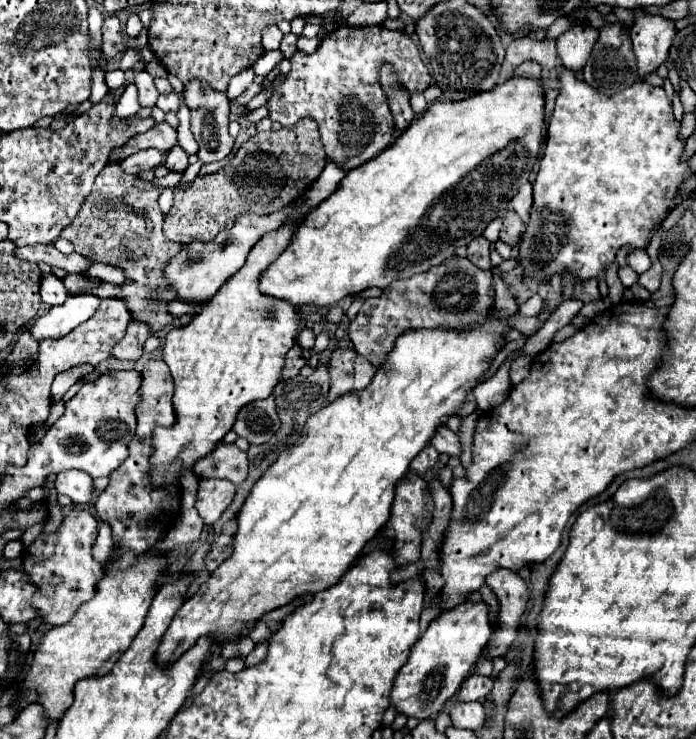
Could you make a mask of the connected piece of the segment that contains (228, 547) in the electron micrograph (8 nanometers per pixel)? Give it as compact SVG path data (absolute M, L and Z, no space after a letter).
M218 535L210 547L210 551L204 557L204 567L212 573L222 561L230 557L232 551L232 537L230 535Z

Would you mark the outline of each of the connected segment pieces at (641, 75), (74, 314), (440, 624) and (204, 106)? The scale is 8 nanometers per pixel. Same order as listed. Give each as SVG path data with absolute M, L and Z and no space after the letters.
M640 9L636 11L634 25L630 29L630 37L634 43L634 55L636 55L636 75L638 81L644 81L650 73L656 73L656 69L666 61L670 43L676 35L674 23L666 23L666 19L658 15L644 15Z
M92 293L68 295L64 305L52 307L46 315L38 317L32 323L30 333L36 341L60 339L68 335L72 329L76 329L80 323L88 321L98 309L98 305L100 305L100 299Z
M462 603L450 611L440 613L426 633L414 643L410 657L402 671L396 675L390 703L396 713L416 719L430 719L442 705L458 693L460 685L468 677L468 671L482 655L486 639L492 635L492 625L488 621L488 607L484 603Z
M194 81L194 83L186 85L184 101L192 111L192 127L190 129L192 129L194 139L198 141L198 159L200 159L200 163L212 163L212 161L224 159L234 147L234 139L228 133L230 99L226 97L226 93L210 91L210 87L202 85L200 81Z

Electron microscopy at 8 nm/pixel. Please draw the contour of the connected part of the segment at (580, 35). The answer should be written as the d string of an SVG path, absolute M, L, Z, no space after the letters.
M574 25L564 35L558 37L558 55L562 59L562 65L572 71L582 71L594 43L598 41L598 29L590 25Z

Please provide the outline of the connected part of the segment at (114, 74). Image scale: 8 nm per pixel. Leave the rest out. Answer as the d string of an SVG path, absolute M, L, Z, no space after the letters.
M120 69L106 71L106 77L104 77L104 81L106 81L106 87L108 87L110 91L116 91L118 87L122 87L122 85L124 85L124 73L122 73Z

